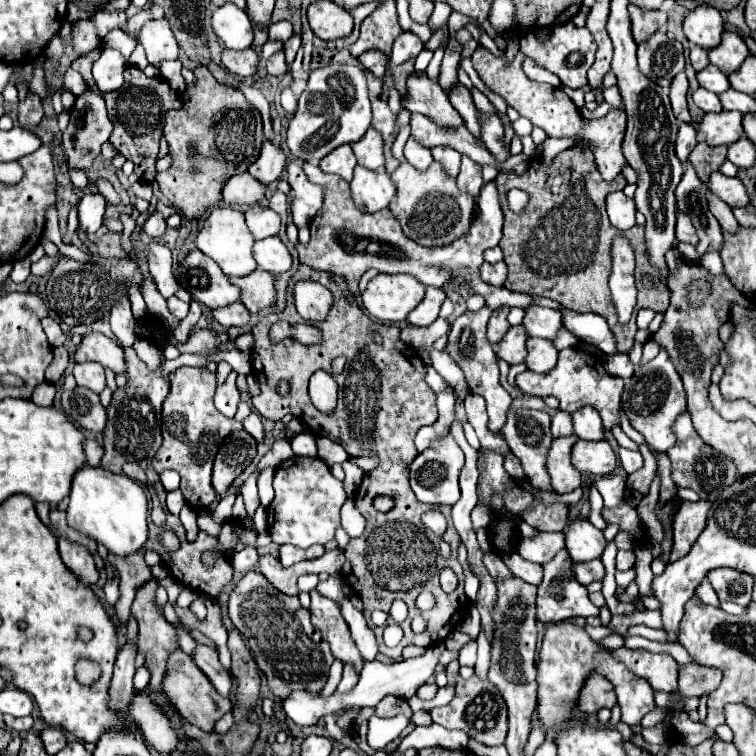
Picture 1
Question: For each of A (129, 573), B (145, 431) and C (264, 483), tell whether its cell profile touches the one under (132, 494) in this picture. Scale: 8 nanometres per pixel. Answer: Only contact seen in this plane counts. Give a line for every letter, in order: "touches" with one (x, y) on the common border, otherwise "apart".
A: touches (125, 555)
B: touches (110, 470)
C: apart

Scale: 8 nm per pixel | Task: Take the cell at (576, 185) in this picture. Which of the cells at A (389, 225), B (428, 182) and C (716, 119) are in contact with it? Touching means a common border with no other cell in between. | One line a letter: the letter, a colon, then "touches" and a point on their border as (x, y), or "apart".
A: touches (502, 225)
B: apart
C: apart

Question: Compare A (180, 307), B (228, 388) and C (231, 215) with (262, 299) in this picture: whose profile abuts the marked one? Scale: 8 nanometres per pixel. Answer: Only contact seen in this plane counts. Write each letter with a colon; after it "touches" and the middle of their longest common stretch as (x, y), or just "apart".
A: apart
B: apart
C: touches (243, 275)

